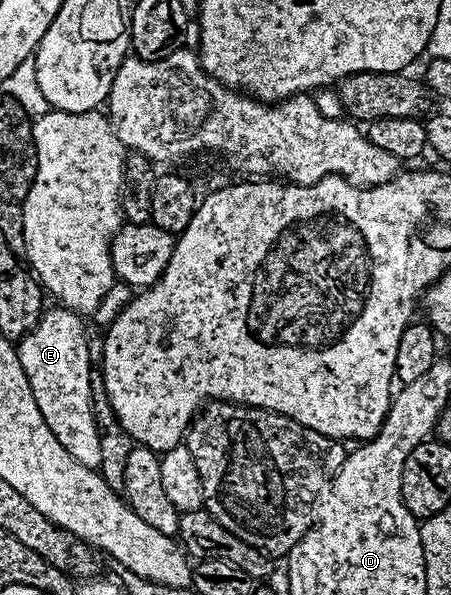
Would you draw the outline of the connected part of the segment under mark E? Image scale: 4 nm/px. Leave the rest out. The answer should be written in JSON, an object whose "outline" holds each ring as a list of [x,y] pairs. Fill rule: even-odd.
{"outline":[[[61,306],[47,307],[42,317],[36,322],[31,332],[17,341],[16,351],[20,366],[32,386],[32,394],[36,398],[36,406],[40,406],[40,414],[44,414],[44,422],[48,422],[48,430],[56,434],[56,442],[76,458],[84,466],[97,470],[100,466],[100,429],[94,420],[94,402],[90,399],[90,344],[86,341],[86,328],[82,325],[83,317],[71,308]]]}

